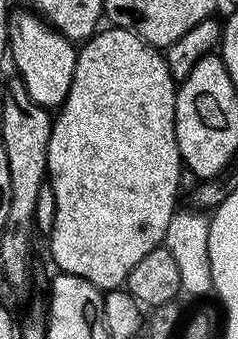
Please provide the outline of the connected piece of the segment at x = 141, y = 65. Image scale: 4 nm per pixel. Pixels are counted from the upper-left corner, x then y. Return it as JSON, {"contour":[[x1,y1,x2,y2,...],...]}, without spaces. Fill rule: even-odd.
{"contour":[[105,26,97,30,91,38,83,41,77,50,77,64,74,65,73,81,70,84,69,95,58,108,50,133,50,149,48,150,48,179,54,189,54,201,56,212,54,213,54,225,50,232,52,238,52,259,60,266,59,270,65,275,82,277,90,281,97,289,104,293,111,293,123,288,128,282,130,269,146,257,155,247,164,242,164,234,170,225,173,215,178,210,176,198,180,195,180,171,182,164,178,145,176,144,176,88,177,80,172,78,170,69,166,65,163,54,157,48,152,47,142,37,130,33,121,27]]}

